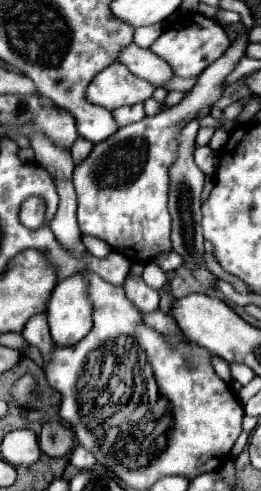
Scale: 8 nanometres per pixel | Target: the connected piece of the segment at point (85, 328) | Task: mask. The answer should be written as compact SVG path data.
M70 275L56 283L48 301L50 335L58 347L70 347L92 329L92 301L84 275Z

